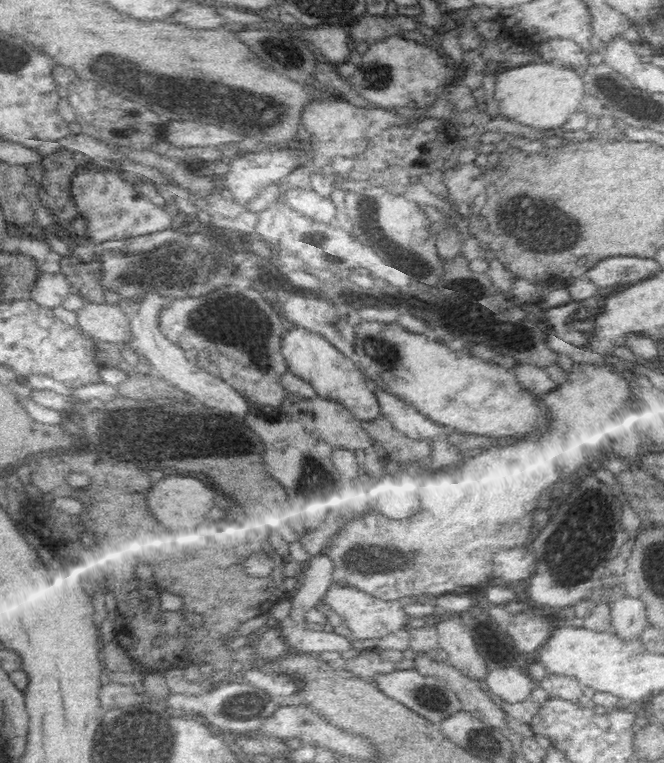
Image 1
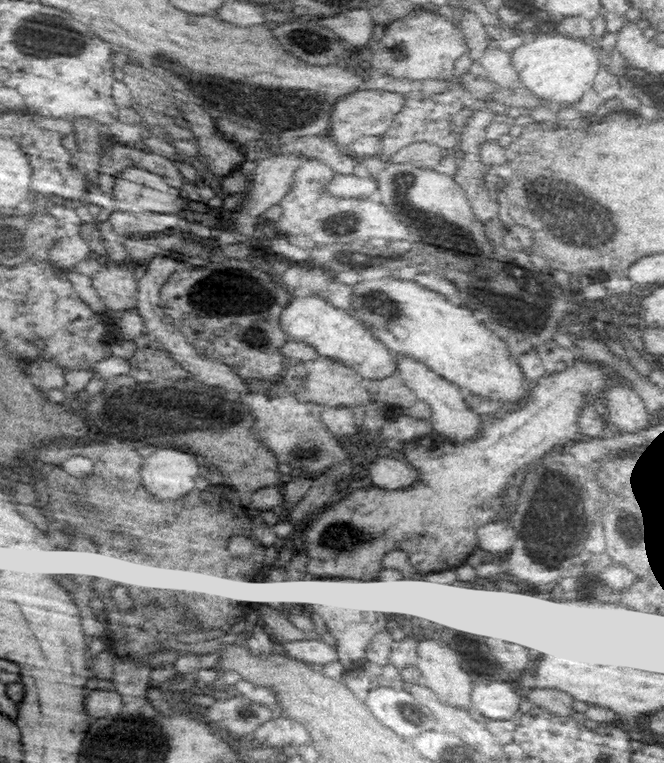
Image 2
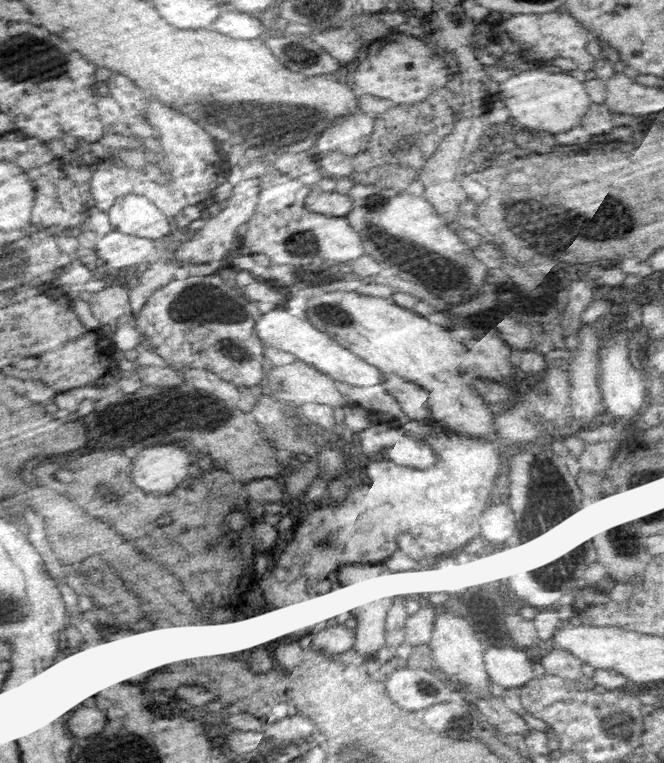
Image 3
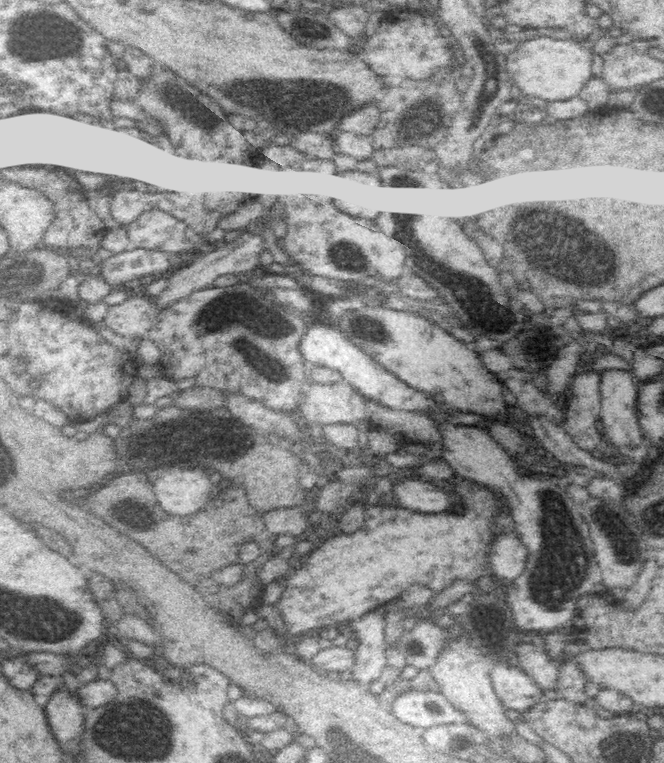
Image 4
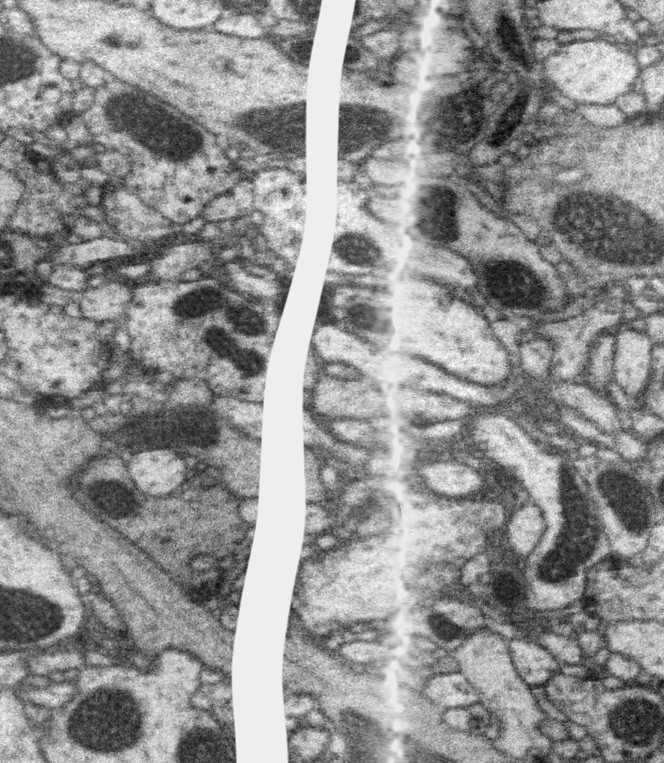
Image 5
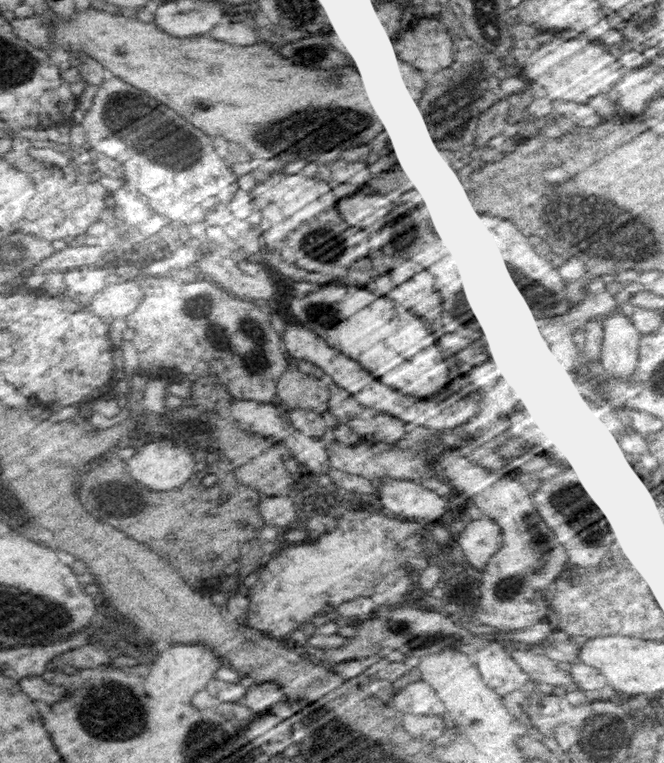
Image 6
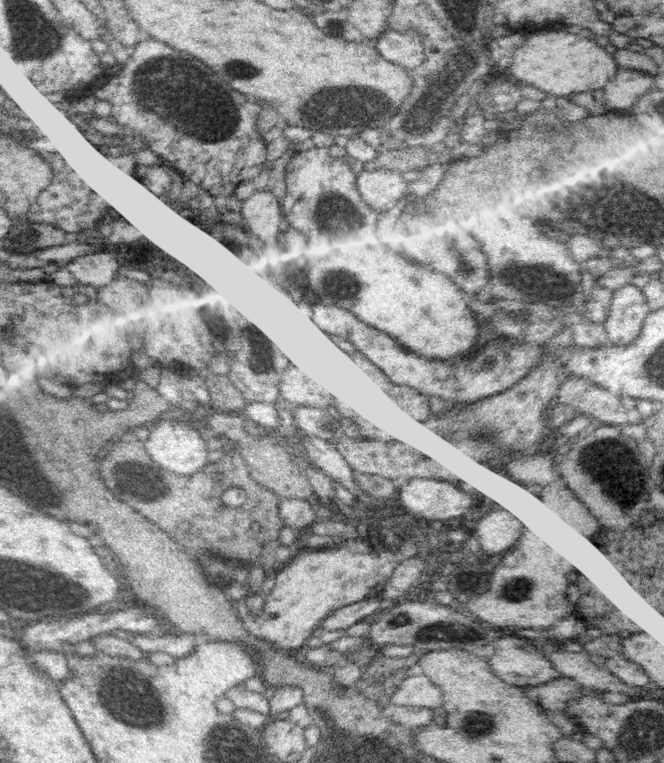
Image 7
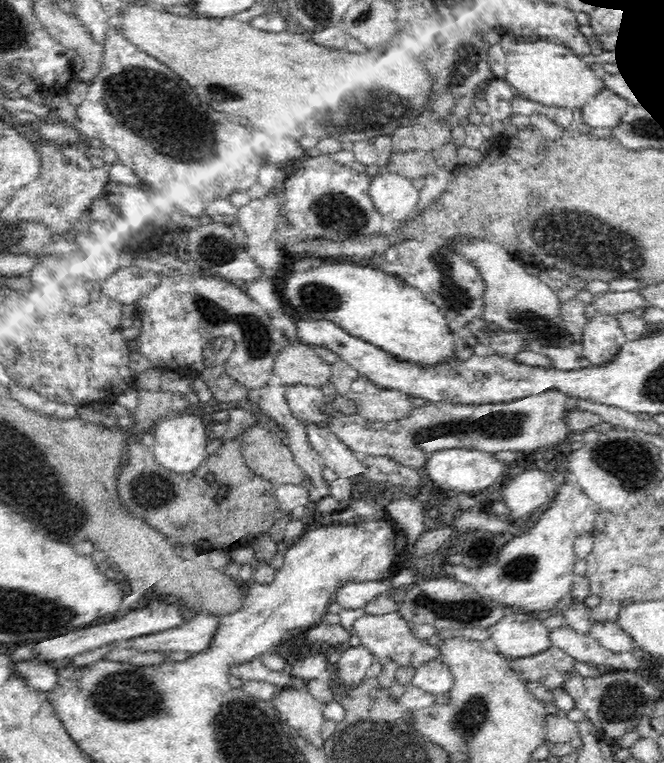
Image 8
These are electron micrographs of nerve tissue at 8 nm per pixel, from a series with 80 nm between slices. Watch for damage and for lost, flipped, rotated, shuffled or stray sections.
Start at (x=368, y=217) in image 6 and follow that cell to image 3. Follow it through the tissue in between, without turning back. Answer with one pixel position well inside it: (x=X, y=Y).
(x=333, y=204)

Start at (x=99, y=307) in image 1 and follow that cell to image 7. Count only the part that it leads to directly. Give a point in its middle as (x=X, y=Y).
(x=124, y=294)

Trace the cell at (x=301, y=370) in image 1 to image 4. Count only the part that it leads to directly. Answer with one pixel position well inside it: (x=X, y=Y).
(x=324, y=346)

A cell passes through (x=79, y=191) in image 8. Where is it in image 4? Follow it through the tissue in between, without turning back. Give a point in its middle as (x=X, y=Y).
(x=76, y=226)

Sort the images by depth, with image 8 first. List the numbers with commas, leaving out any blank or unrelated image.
8, 7, 6, 5, 4, 3, 2, 1

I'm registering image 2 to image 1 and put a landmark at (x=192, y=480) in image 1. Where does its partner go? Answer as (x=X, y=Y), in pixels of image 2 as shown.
(x=175, y=457)

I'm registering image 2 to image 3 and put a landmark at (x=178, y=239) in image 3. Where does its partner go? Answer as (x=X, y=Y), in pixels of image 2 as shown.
(x=198, y=219)

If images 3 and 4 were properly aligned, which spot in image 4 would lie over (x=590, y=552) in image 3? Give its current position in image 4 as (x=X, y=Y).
(x=596, y=568)

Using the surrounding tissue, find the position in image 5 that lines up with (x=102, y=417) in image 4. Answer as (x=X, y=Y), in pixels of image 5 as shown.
(x=74, y=399)

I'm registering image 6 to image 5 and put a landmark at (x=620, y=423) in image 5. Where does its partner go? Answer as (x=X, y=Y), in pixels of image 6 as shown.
(x=615, y=418)

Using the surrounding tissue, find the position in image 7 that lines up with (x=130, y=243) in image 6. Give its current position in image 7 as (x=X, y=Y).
(x=132, y=240)

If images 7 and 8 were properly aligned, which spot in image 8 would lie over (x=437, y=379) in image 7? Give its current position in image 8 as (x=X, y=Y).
(x=427, y=386)

